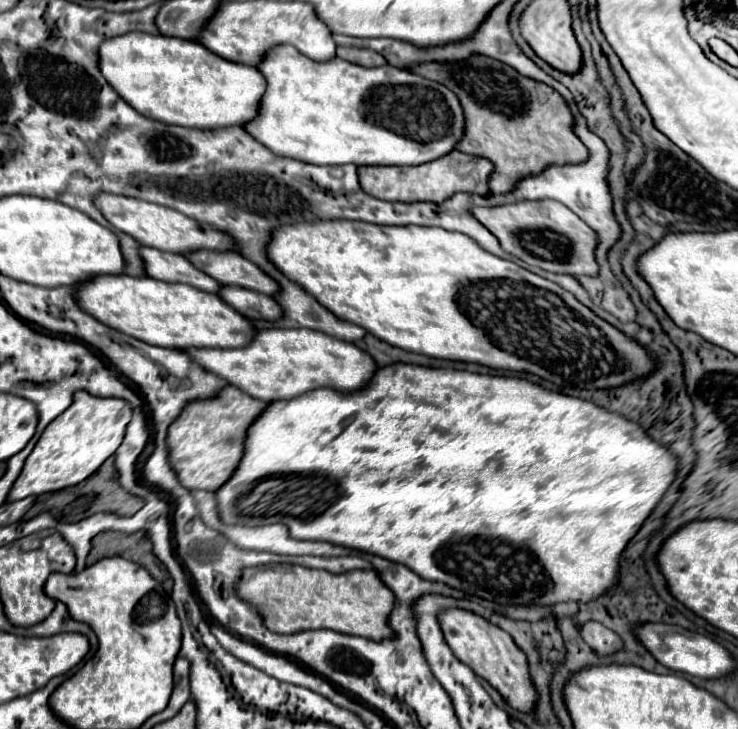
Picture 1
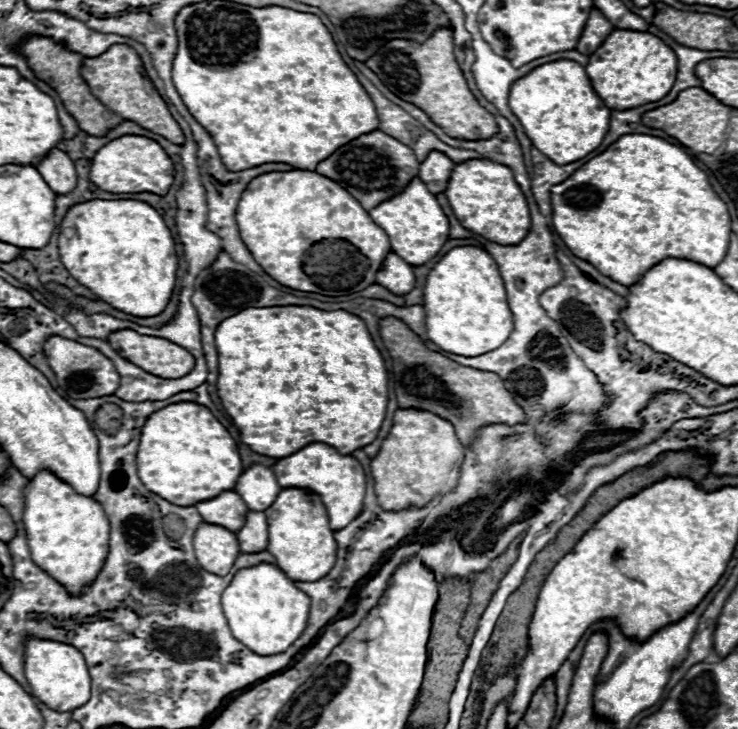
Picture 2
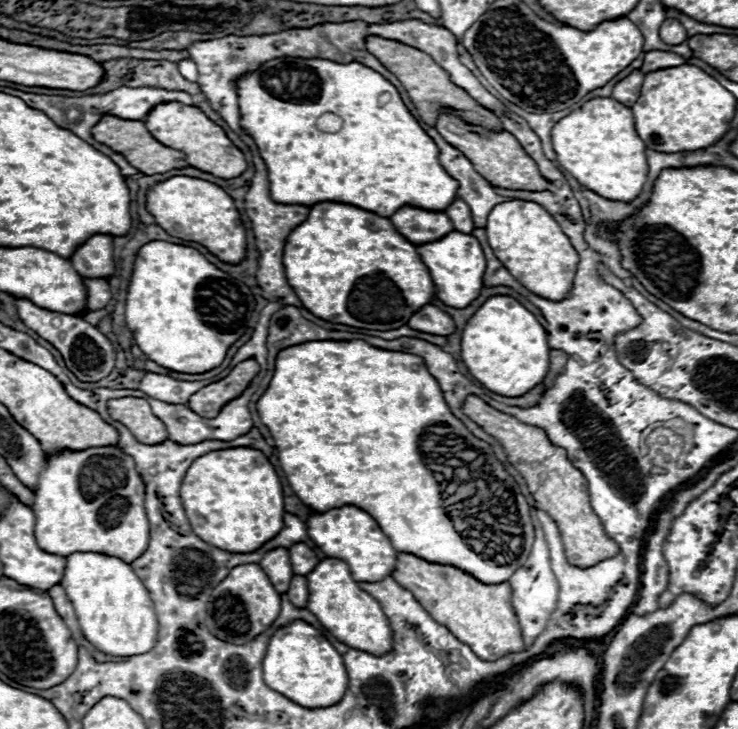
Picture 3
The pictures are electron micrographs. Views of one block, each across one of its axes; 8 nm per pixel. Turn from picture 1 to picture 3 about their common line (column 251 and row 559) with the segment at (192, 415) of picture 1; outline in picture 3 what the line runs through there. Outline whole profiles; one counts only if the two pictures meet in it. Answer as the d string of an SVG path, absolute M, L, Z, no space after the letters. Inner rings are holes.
M398 552L392 572L394 580L418 598L426 612L442 622L460 642L468 644L482 660L498 660L510 652L524 648L518 618L510 604L510 584L482 584L472 574L448 564L432 564L414 554Z

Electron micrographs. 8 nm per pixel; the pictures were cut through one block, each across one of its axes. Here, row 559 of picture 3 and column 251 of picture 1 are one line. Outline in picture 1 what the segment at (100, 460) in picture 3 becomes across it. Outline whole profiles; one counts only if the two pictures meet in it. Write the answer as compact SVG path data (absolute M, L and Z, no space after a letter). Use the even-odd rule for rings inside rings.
M276 46L274 50L270 50L270 54L266 54L266 62L262 62L262 66L256 66L260 74L264 74L266 78L266 92L260 98L260 108L258 114L254 116L254 120L248 124L242 124L242 128L254 136L258 142L262 142L268 150L272 150L278 156L288 156L288 158L298 158L302 162L308 164L318 164L318 166L334 166L334 164L356 164L356 166L418 166L422 162L430 162L436 160L448 152L454 150L454 144L462 138L462 124L464 124L464 116L462 116L462 108L460 102L456 98L456 94L452 90L448 90L446 86L434 82L434 80L426 80L422 76L416 76L408 70L396 68L396 66L378 66L378 68L364 68L364 66L356 66L352 62L340 60L340 58L330 58L326 62L318 62L312 60L304 54L300 54L294 46Z

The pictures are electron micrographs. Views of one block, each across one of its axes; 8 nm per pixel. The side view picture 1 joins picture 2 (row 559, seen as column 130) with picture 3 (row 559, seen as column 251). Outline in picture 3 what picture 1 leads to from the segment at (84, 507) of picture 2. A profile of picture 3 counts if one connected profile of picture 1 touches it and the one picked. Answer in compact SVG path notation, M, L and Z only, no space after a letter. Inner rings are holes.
M76 552L66 556L66 574L60 584L74 606L82 634L100 652L136 656L154 648L158 636L154 602L130 564L98 552Z

